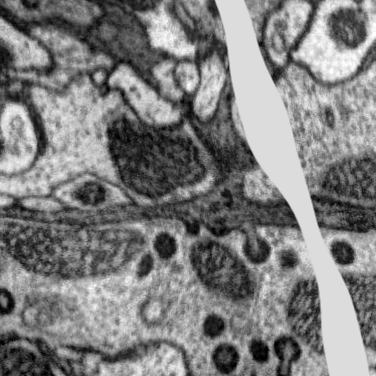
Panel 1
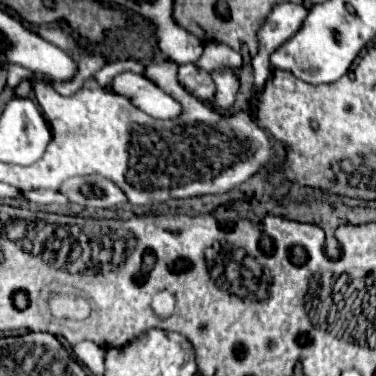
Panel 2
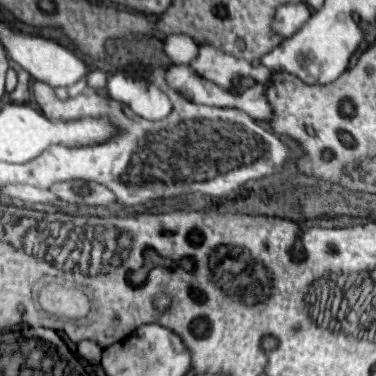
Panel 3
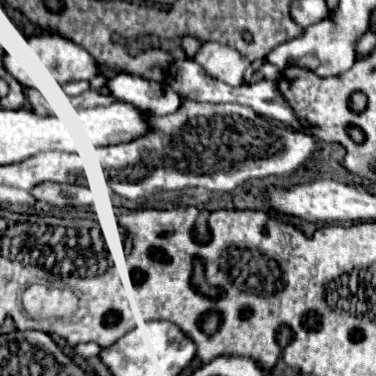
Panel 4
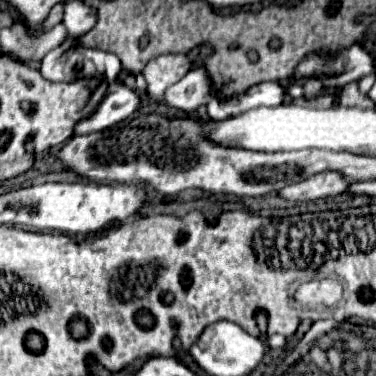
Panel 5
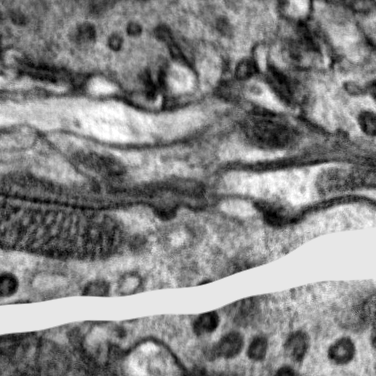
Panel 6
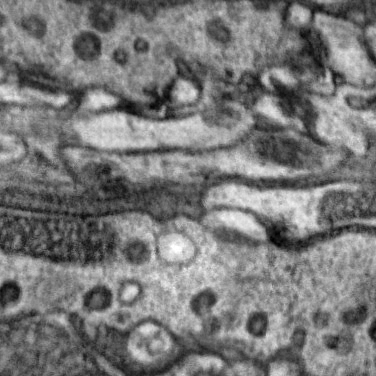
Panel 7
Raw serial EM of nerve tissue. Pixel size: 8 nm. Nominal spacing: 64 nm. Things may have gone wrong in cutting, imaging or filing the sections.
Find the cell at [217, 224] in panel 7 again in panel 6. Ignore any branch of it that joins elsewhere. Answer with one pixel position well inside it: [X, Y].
[242, 209]

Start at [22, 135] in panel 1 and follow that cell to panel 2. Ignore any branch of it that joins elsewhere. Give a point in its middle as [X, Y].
[21, 137]

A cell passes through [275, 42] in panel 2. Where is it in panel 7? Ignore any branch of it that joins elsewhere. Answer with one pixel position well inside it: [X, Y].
[299, 15]

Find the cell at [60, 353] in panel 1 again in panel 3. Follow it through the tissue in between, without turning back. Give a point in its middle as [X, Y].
[90, 351]

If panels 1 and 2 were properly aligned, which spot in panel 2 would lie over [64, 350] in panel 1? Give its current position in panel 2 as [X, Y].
[80, 348]

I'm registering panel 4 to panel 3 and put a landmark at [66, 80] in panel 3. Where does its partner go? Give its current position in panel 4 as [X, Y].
[74, 76]

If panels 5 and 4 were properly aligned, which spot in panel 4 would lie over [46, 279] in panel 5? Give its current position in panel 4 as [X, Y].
[341, 273]

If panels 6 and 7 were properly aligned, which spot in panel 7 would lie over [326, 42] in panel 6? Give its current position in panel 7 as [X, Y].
[327, 55]

